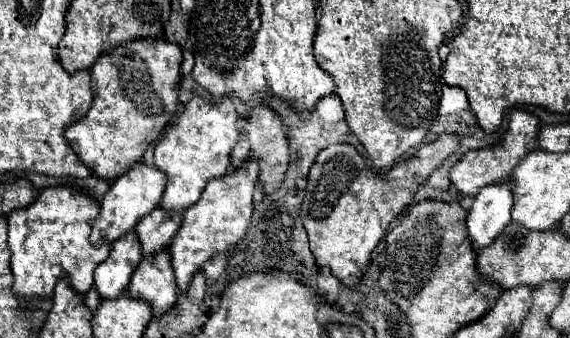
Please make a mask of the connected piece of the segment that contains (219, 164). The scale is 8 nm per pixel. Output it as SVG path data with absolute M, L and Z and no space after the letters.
M194 96L156 144L154 164L168 176L160 206L166 212L184 212L188 206L196 204L206 182L228 172L230 152L238 140L238 134L238 114L232 98L226 96L224 100L204 100L202 96Z

